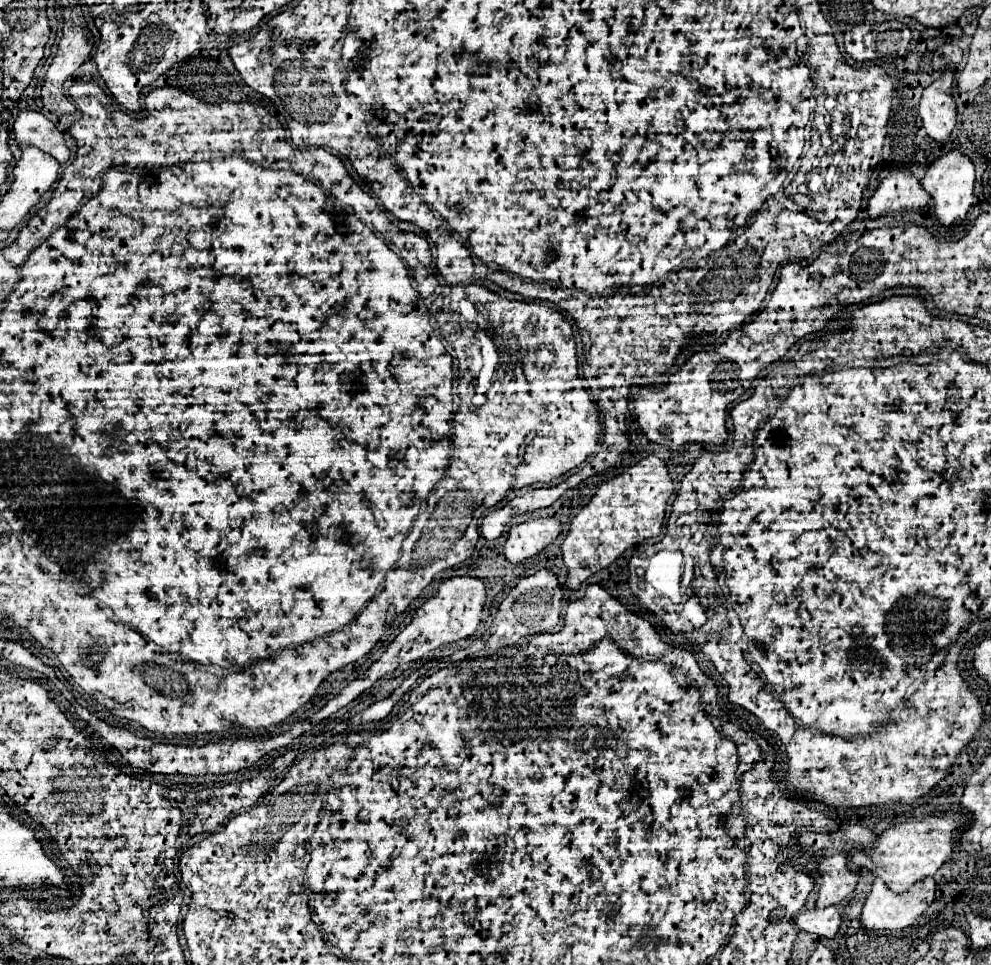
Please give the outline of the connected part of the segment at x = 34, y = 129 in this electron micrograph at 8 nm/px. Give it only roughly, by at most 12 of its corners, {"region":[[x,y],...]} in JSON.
{"region":[[21,112],[13,136],[59,164],[69,160],[63,134],[41,112]]}

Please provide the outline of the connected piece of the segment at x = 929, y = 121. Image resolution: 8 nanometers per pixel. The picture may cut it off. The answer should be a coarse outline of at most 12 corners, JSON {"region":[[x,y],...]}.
{"region":[[945,70],[919,104],[927,136],[947,142],[957,124],[951,88]]}

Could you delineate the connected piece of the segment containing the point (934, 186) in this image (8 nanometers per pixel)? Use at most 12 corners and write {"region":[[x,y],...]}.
{"region":[[959,150],[935,160],[923,190],[941,226],[973,204],[975,168]]}

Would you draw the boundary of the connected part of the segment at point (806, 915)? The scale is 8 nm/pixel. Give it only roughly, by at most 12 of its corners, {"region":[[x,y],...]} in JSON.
{"region":[[835,906],[801,912],[795,924],[833,938],[841,926]]}

